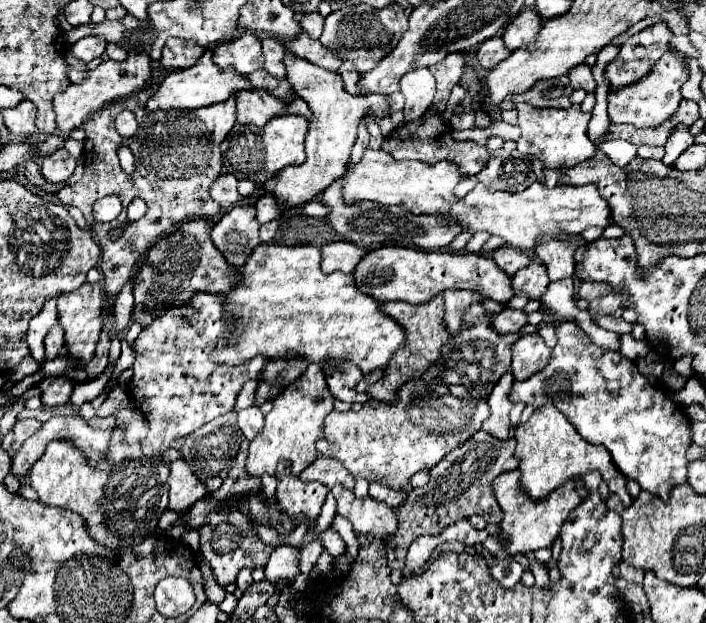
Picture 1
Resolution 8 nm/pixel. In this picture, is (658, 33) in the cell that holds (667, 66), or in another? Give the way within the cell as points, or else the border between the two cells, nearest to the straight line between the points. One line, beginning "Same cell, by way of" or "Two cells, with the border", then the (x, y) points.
Two cells, with the border (610, 87), (617, 89), (638, 82), (653, 69), (658, 59), (661, 59), (661, 56), (667, 50), (672, 49)

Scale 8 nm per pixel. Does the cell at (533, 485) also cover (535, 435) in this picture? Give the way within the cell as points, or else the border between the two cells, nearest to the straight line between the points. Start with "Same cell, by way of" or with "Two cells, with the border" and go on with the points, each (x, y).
Same cell, by way of (535, 458)

